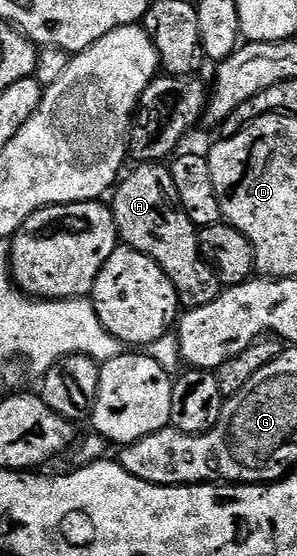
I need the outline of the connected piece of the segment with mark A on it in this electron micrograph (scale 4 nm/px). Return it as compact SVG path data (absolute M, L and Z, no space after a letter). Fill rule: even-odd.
M143 162L136 168L139 168L136 172L128 171L118 181L113 192L113 211L120 241L126 247L135 248L141 254L153 258L161 270L165 270L184 309L209 306L209 302L219 297L221 285L200 253L199 229L179 204L170 167L159 162Z

